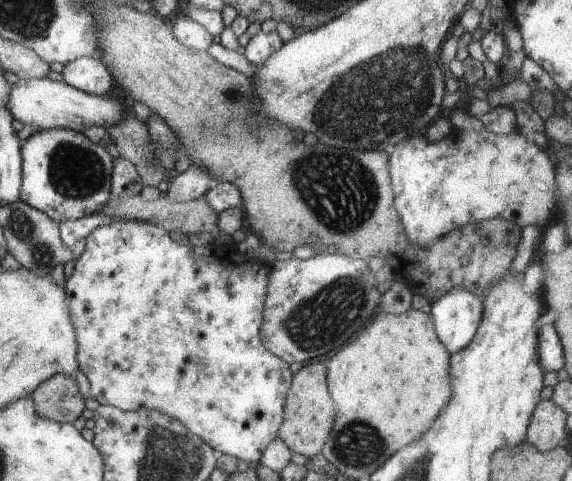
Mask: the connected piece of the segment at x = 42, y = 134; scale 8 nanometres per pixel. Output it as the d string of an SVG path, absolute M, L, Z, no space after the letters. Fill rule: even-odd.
M53 128L33 133L21 146L22 185L20 200L48 215L55 223L75 221L87 215L99 214L103 205L109 203L113 158L101 145L93 142L77 131Z

